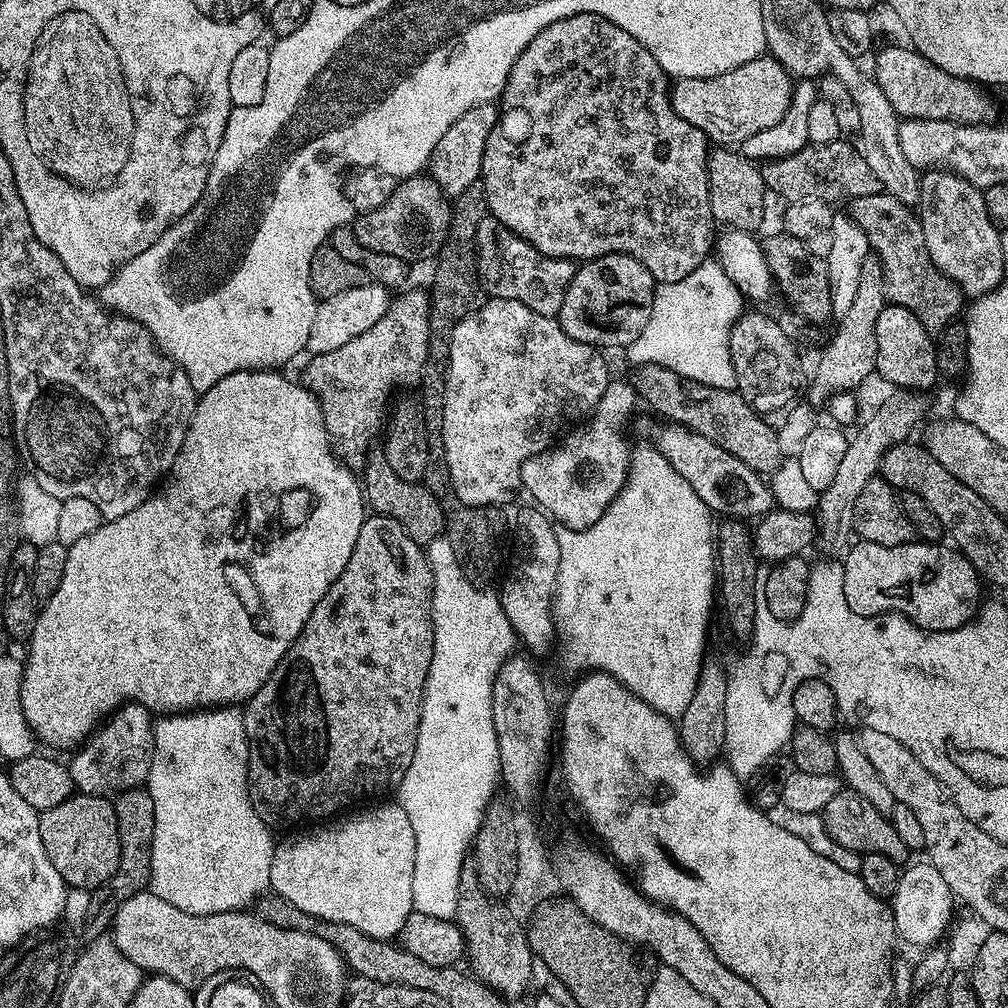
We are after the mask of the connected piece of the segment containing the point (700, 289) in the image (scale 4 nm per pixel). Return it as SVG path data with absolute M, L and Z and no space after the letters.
M712 258L704 260L696 272L686 274L682 282L659 285L654 294L654 306L650 310L650 322L646 322L646 330L642 330L642 334L638 334L638 338L634 338L634 342L626 349L629 362L636 364L635 366L657 364L678 374L683 380L691 380L692 364L696 364L696 368L704 368L704 360L708 360L708 356L716 352L716 344L712 344L712 340L718 339L716 312L724 308L724 316L728 316L728 308L732 308L732 304L736 304L739 310L745 311L746 298L734 286L734 282L730 282L730 278L722 271L719 263Z

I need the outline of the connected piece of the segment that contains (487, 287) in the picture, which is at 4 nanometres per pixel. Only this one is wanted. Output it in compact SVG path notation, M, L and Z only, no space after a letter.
M487 214L477 226L476 254L480 283L489 297L497 300L517 300L543 316L559 317L562 298L574 278L577 265L571 260L553 258L534 250L518 234Z

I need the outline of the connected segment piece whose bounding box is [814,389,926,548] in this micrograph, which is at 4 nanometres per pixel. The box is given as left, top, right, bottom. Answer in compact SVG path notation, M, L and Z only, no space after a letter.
M895 389L892 392L889 400L884 401L874 415L857 427L859 430L855 435L851 435L846 452L842 454L841 464L834 474L834 482L817 495L817 505L814 509L817 518L817 537L818 544L824 548L847 545L846 540L853 533L853 510L862 487L866 486L868 481L875 479L885 453L894 445L905 443L911 437L909 435L914 425L926 410L926 402L921 393L909 389Z

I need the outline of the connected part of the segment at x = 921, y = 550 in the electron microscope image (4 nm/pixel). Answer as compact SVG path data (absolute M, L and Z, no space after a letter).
M860 540L852 546L847 549L848 557L842 560L846 602L850 610L863 616L896 612L928 632L961 628L977 615L982 603L982 576L955 547L944 542L882 546L869 540Z

